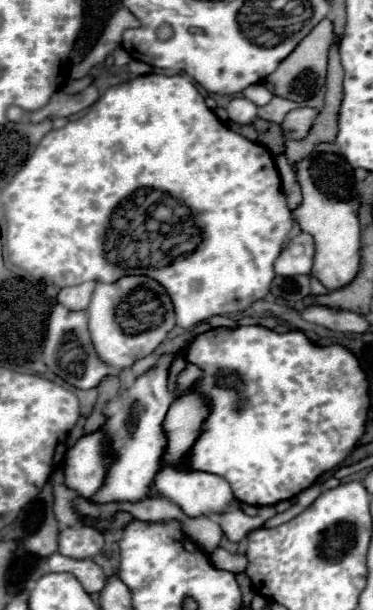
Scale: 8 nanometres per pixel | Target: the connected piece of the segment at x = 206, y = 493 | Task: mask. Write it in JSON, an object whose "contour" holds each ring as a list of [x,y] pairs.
{"contour":[[[169,465],[169,469],[161,469],[161,473],[157,475],[157,481],[155,481],[155,489],[161,497],[179,505],[181,511],[189,517],[225,513],[229,503],[233,501],[231,487],[223,477],[213,477],[211,473],[189,473],[189,471],[173,469],[173,465]]]}

